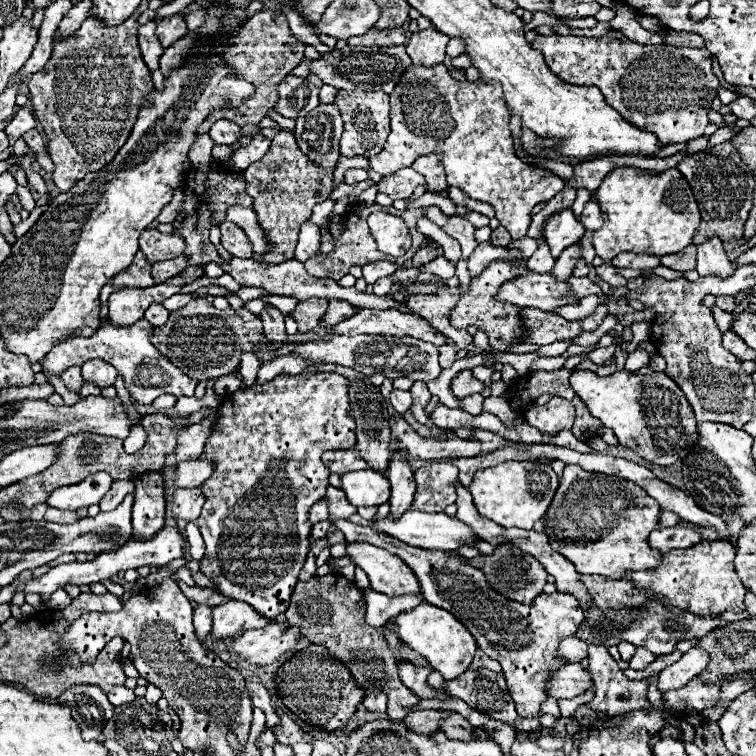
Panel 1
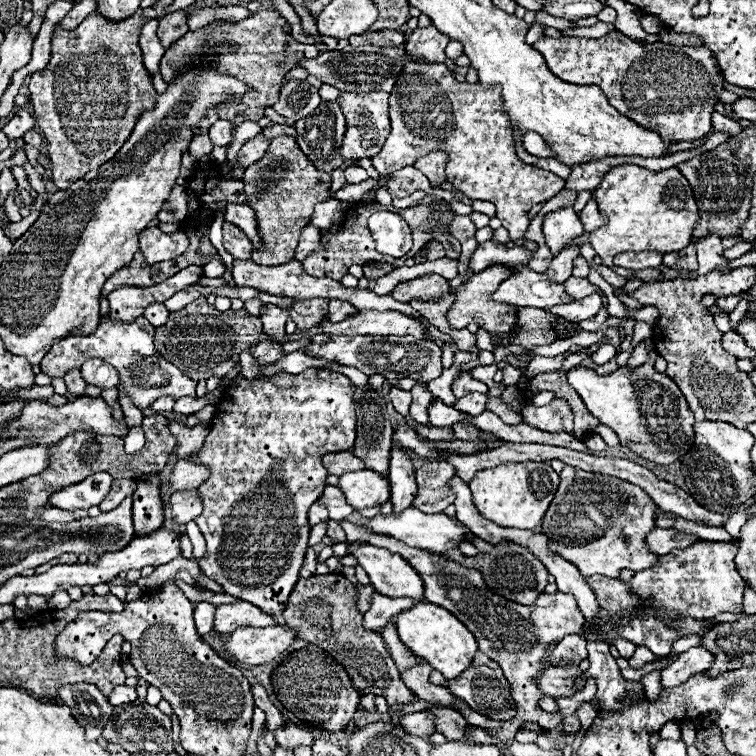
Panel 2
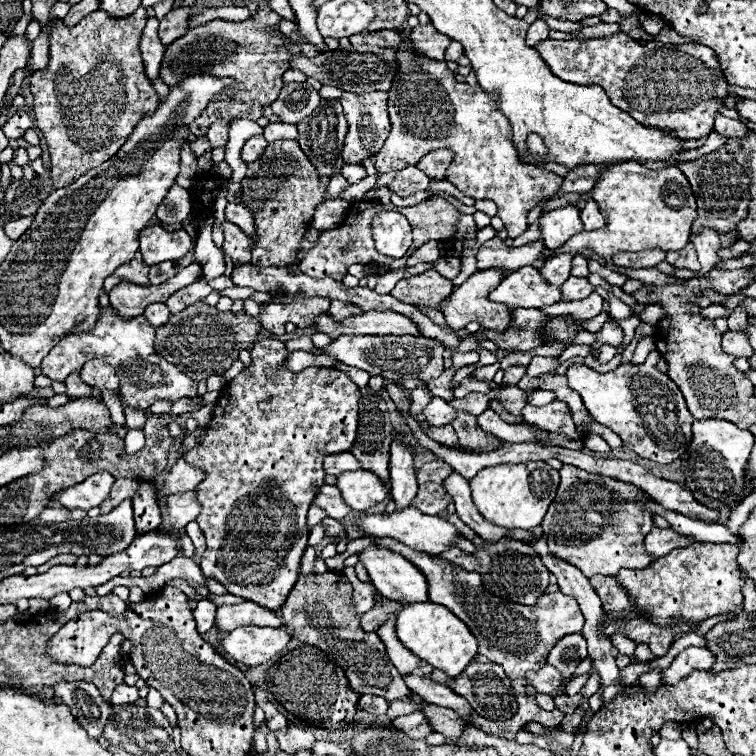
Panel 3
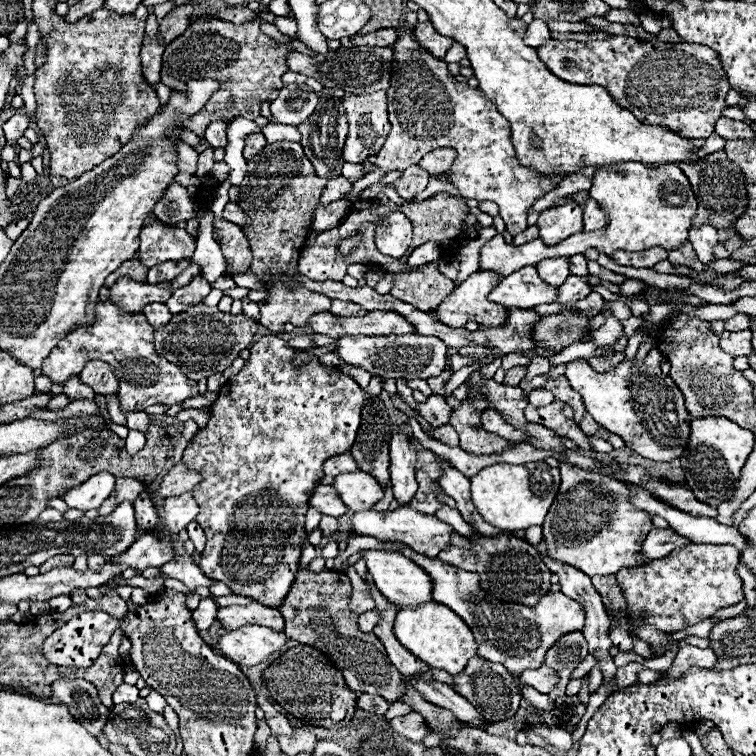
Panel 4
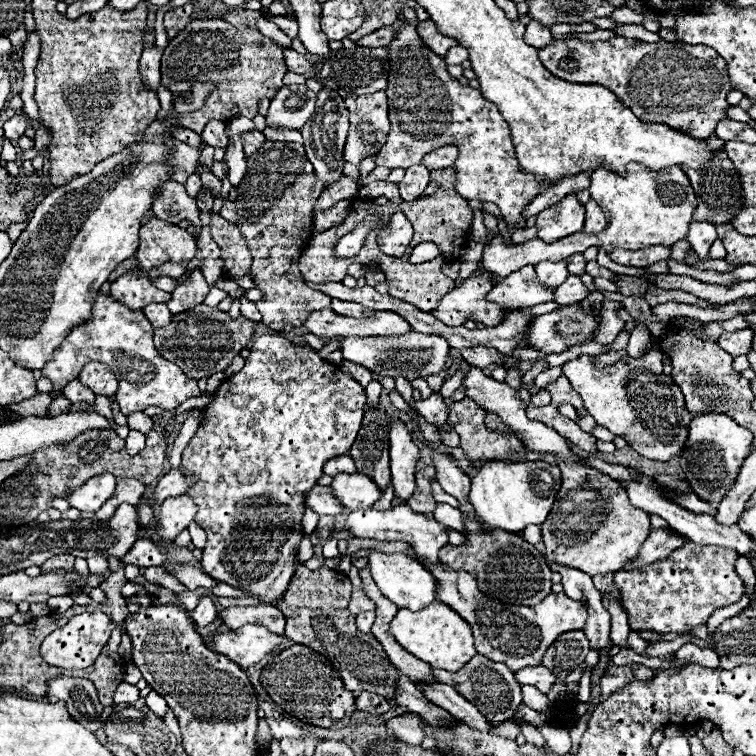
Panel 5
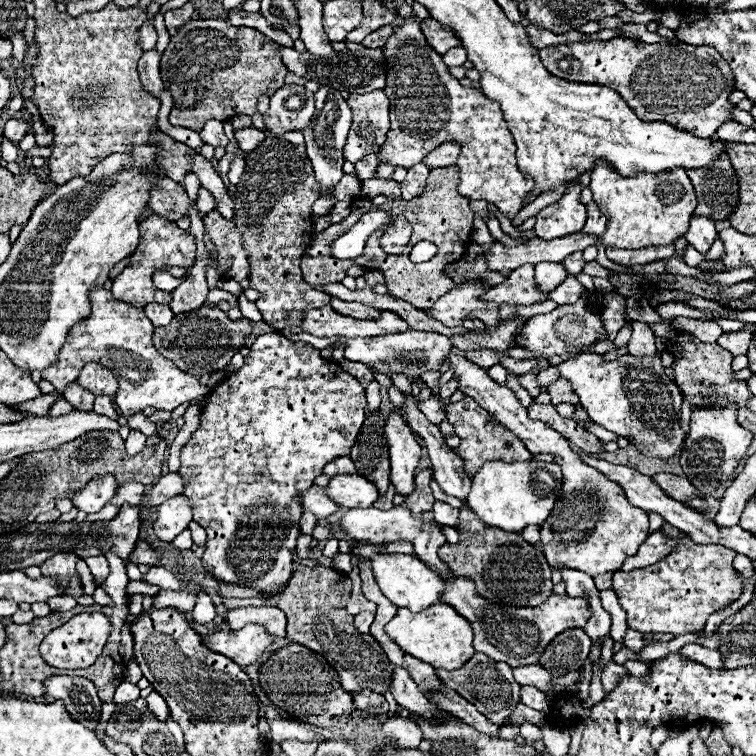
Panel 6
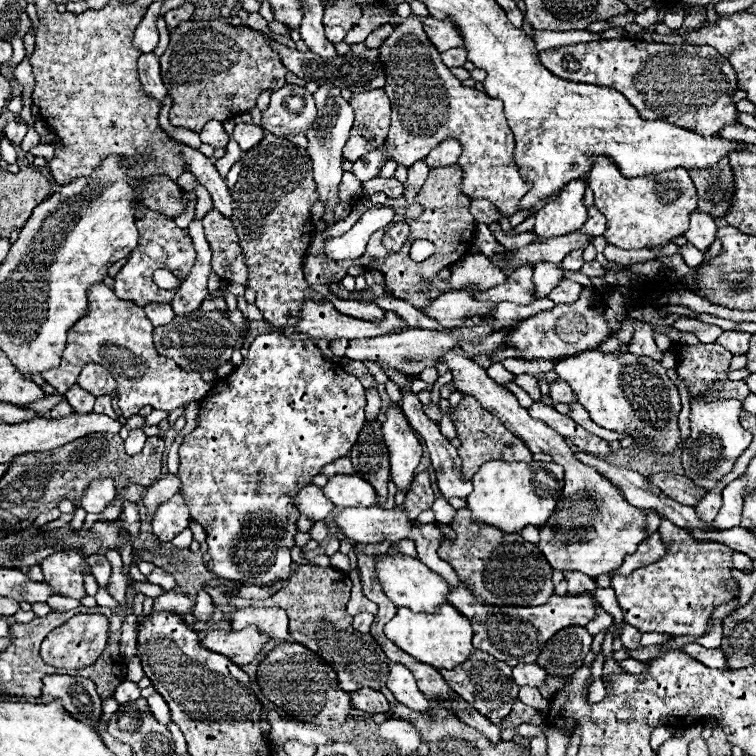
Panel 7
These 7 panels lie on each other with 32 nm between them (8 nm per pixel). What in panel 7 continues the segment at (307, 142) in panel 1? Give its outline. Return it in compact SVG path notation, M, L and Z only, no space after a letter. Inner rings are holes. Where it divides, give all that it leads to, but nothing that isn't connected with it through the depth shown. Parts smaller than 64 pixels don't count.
M332 82L322 84L316 92L314 92L314 100L316 100L316 108L318 108L318 116L316 122L312 126L312 130L306 132L308 138L308 156L312 160L314 166L314 180L318 184L318 196L322 202L326 202L326 212L322 216L322 220L332 226L332 212L334 206L338 204L338 184L340 178L344 174L342 170L342 148L350 136L350 128L354 124L354 112L350 108L350 104L340 96L340 88L336 88Z

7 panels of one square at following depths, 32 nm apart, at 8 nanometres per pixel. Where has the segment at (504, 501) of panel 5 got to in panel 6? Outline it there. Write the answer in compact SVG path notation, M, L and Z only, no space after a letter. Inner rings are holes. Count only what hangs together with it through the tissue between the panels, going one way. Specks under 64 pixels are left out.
M488 462L472 478L472 490L468 494L468 504L472 512L488 526L500 528L504 532L522 532L528 524L542 526L550 516L550 510L558 498L562 484L562 472L558 464L550 462Z

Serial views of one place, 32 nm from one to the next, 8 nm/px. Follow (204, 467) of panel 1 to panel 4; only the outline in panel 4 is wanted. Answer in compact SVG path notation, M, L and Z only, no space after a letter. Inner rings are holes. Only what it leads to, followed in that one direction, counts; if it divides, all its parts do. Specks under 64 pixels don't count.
M182 460L164 476L160 488L156 490L156 496L160 500L168 496L178 496L184 492L190 492L200 482L200 472L190 470Z

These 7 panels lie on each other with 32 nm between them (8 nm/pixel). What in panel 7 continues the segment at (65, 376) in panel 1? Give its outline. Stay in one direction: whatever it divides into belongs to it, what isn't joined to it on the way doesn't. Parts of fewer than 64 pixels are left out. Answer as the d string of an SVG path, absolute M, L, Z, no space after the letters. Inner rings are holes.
M78 384L70 386L66 392L64 392L68 404L74 408L74 412L92 412L92 406L94 406L94 400L96 396L92 396L90 392L86 392L84 388L80 388Z

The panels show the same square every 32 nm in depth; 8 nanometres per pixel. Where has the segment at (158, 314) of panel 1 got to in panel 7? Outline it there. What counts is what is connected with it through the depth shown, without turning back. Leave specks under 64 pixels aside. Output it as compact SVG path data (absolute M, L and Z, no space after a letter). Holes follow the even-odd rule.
M152 302L152 304L144 306L144 310L146 310L146 316L152 320L154 326L170 324L172 318L174 318L174 312L172 312L170 304L158 304L158 302Z

